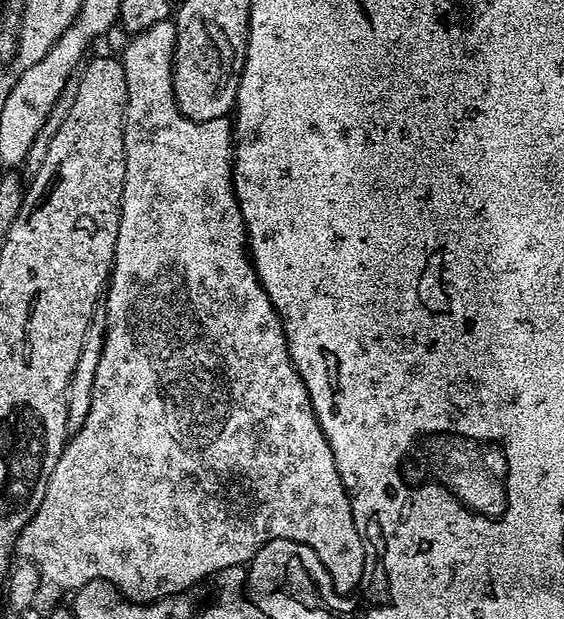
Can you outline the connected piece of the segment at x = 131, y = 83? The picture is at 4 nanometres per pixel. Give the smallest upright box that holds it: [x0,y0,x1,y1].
[16,20,366,603]

